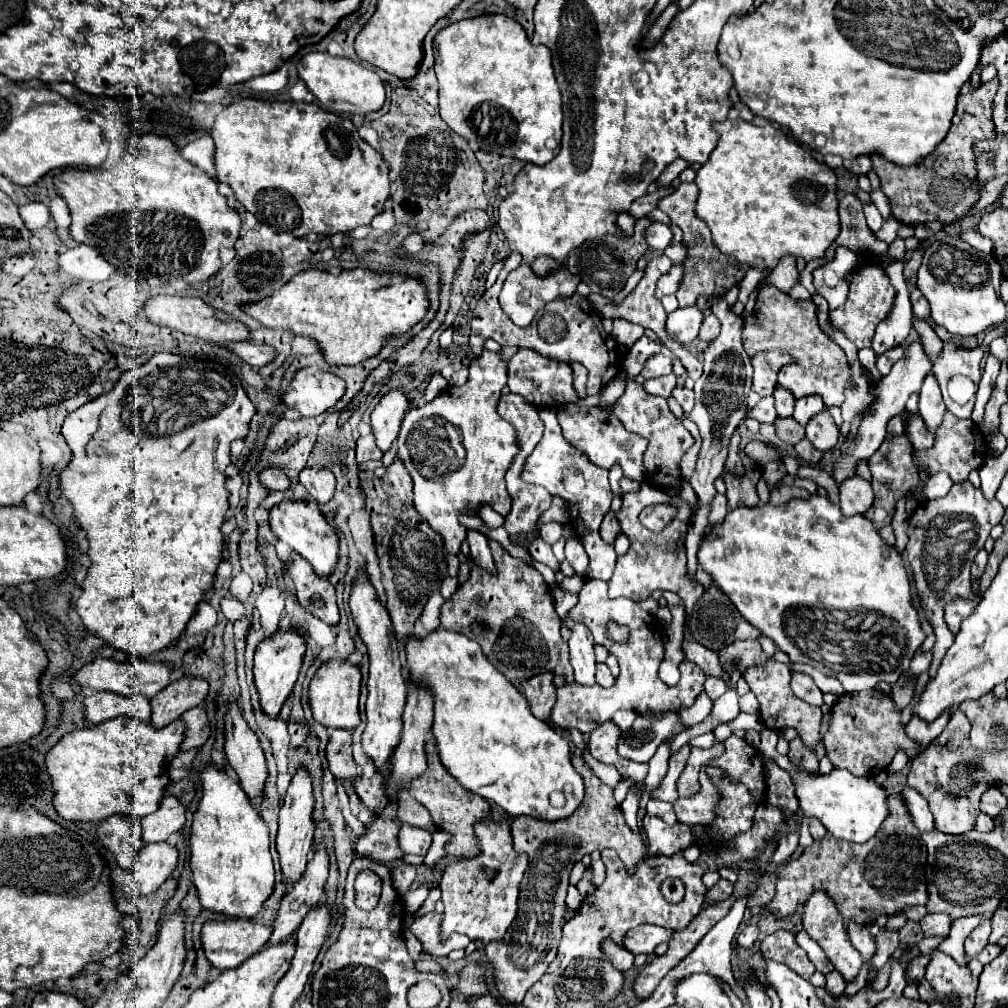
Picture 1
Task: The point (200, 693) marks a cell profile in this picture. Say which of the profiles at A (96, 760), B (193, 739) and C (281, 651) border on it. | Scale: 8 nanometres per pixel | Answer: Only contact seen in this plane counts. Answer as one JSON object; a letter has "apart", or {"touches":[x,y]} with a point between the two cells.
{"A":{"touches":[163,726]},"B":{"touches":[191,708]},"C":"apart"}

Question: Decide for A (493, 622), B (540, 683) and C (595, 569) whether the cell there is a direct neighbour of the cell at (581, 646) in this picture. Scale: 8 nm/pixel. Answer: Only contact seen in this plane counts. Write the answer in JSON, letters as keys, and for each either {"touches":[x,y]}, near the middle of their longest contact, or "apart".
{"A":{"touches":[570,662]},"B":"apart","C":"apart"}

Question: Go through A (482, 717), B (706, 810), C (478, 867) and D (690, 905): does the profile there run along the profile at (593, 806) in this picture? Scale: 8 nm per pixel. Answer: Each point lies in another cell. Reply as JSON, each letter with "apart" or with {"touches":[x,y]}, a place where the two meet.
{"A":{"touches":[574,810]},"B":"apart","C":{"touches":[519,883]},"D":{"touches":[622,860]}}

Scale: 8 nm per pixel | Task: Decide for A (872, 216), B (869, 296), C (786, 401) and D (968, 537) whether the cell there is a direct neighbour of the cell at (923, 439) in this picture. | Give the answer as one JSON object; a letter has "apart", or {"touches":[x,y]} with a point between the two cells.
{"A":"apart","B":"apart","C":"apart","D":"apart"}

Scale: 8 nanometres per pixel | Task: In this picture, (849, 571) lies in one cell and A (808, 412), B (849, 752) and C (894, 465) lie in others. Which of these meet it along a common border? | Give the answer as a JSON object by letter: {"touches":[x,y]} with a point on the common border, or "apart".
{"A":"apart","B":{"touches":[860,691]},"C":{"touches":[870,522]}}

